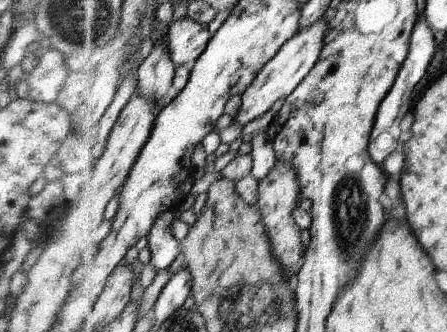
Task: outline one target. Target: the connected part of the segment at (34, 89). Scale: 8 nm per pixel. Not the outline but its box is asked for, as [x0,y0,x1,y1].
[25,47,72,103]

